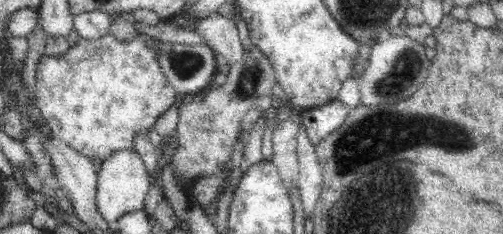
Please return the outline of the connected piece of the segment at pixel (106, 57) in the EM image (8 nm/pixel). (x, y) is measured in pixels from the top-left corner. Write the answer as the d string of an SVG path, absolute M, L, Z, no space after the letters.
M111 34L104 35L102 39L87 41L79 39L76 47L61 57L41 56L37 64L35 103L40 110L41 117L47 122L56 137L67 146L77 150L86 157L100 157L104 160L118 149L133 147L134 135L146 135L153 128L158 115L172 107L176 90L162 74L154 47L160 43L145 35L136 35L132 43L121 43Z

